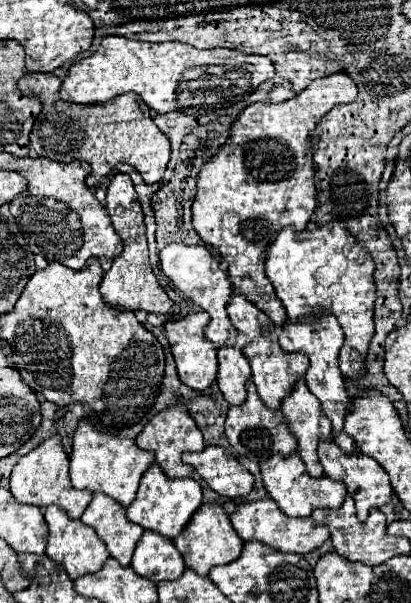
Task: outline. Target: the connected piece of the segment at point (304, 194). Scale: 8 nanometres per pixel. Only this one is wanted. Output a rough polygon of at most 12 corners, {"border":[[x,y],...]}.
{"border":[[347,73],[249,105],[197,177],[193,227],[277,327],[271,241],[315,211],[311,131]]}

